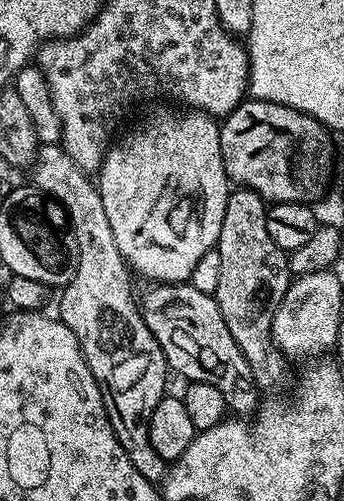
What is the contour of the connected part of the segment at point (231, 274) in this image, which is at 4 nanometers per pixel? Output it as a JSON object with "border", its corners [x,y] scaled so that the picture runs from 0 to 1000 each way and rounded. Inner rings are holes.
{"border":[[[689,373],[663,387],[642,465],[625,495],[640,511],[640,561],[631,563],[631,581],[619,591],[669,669],[724,723],[756,782],[782,780],[788,784],[779,786],[794,788],[802,786],[794,782],[823,778],[840,760],[828,743],[779,725],[788,705],[794,707],[794,629],[837,579],[852,549],[831,499],[797,485],[773,459],[776,421],[770,399],[730,377]]]}

